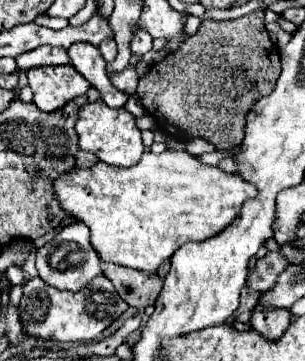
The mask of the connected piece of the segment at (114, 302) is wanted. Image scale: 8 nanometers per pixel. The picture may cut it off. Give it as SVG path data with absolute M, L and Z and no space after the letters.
M36 276L24 284L24 296L18 306L22 328L26 328L28 336L40 340L56 340L62 344L98 340L100 334L126 310L128 304L118 296L116 288L106 276L98 276L98 280L92 280L78 292L52 288Z

